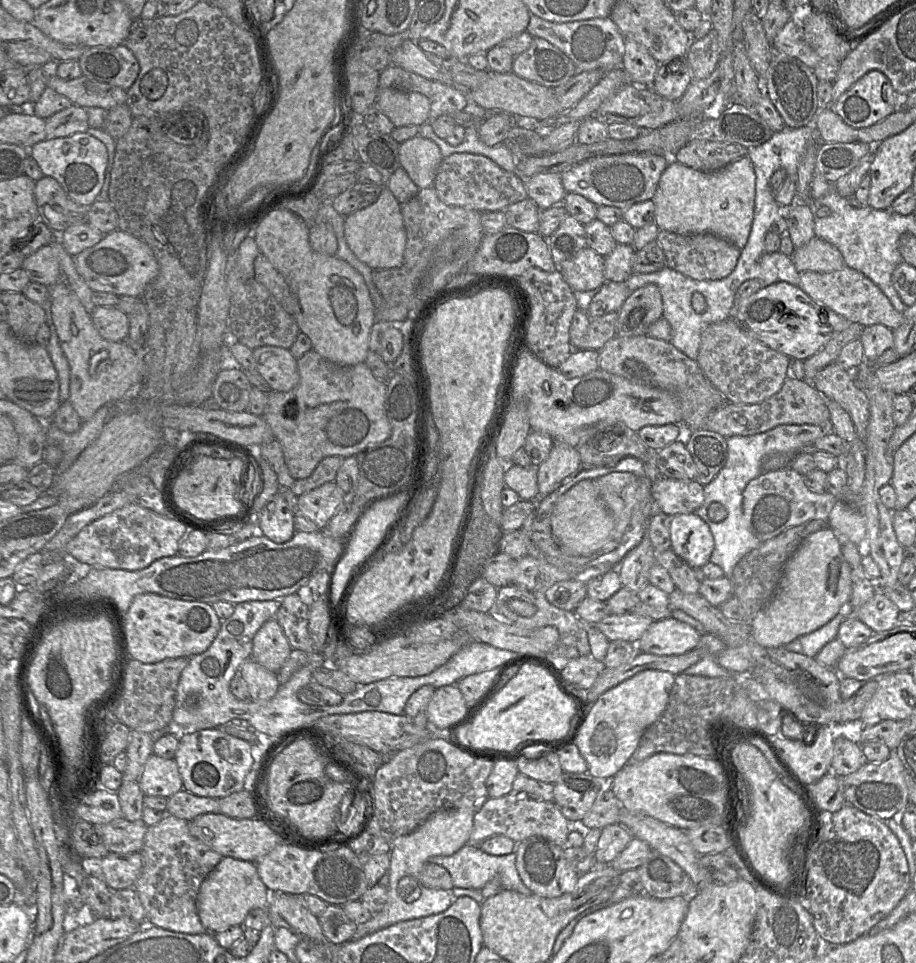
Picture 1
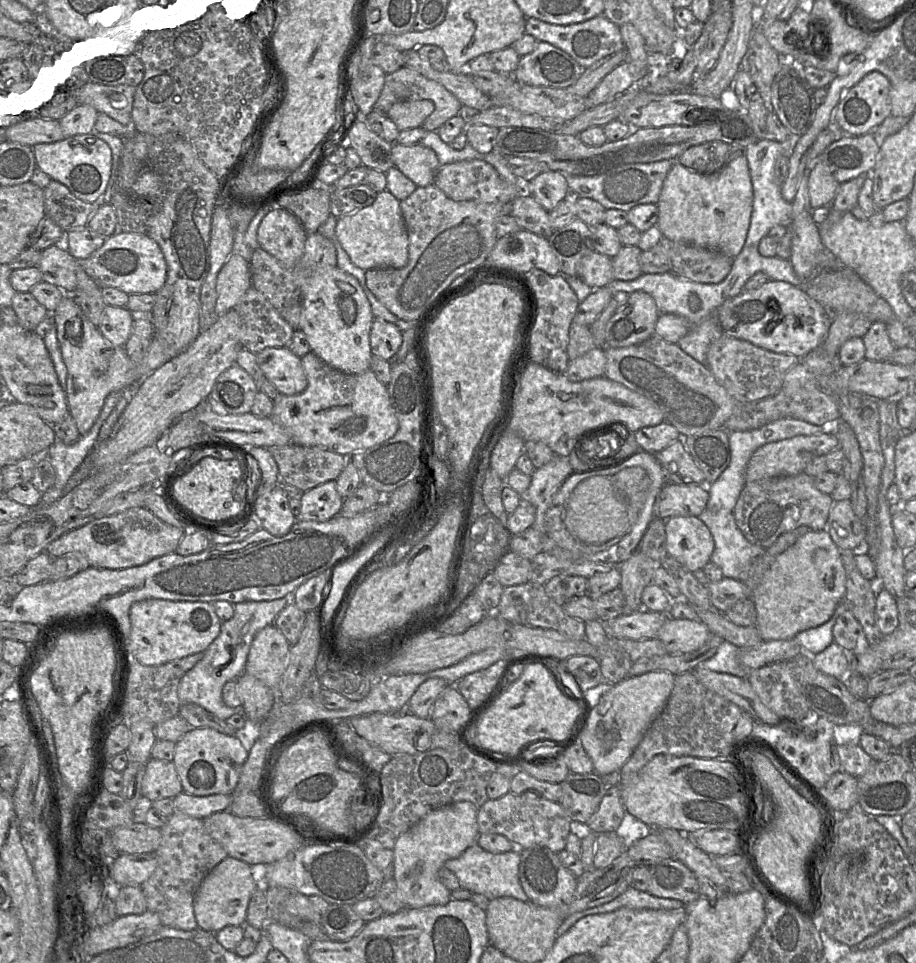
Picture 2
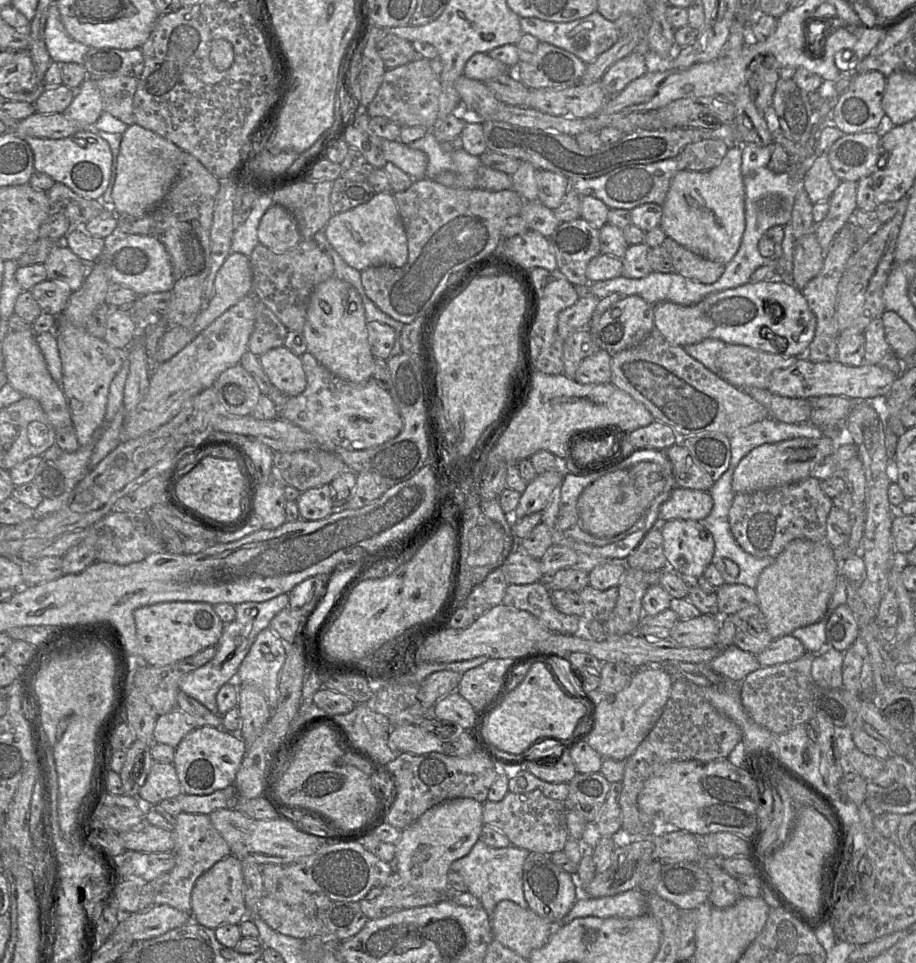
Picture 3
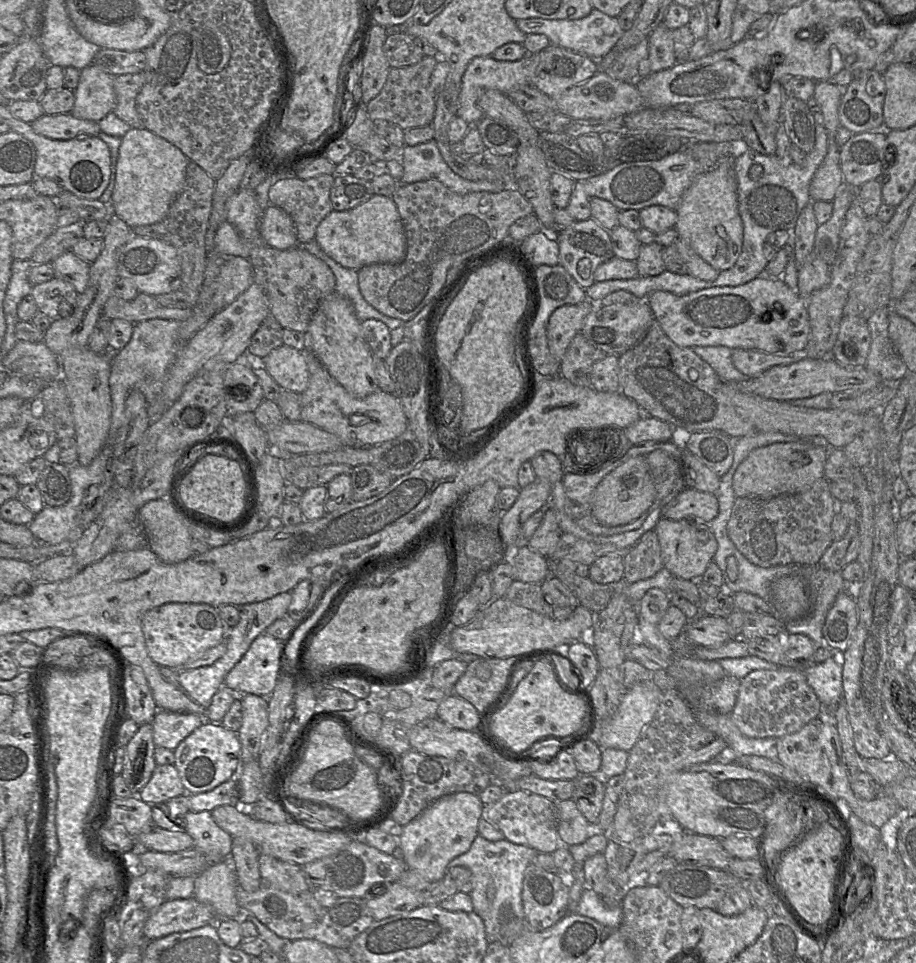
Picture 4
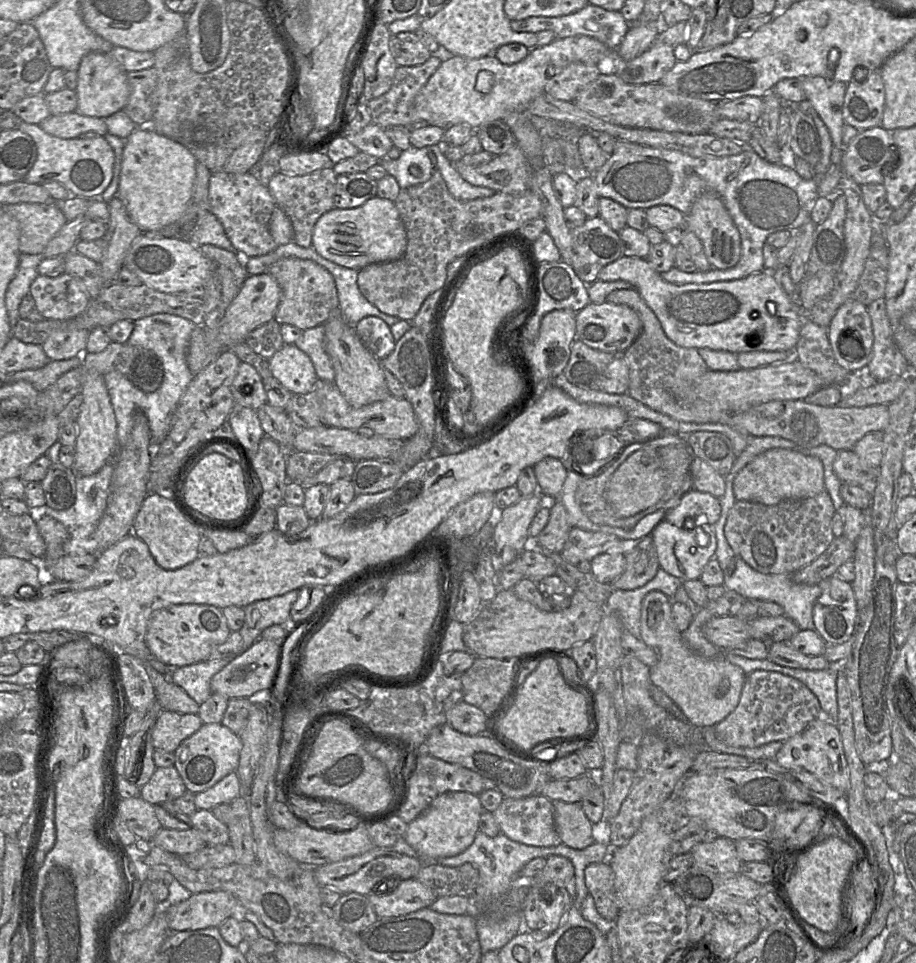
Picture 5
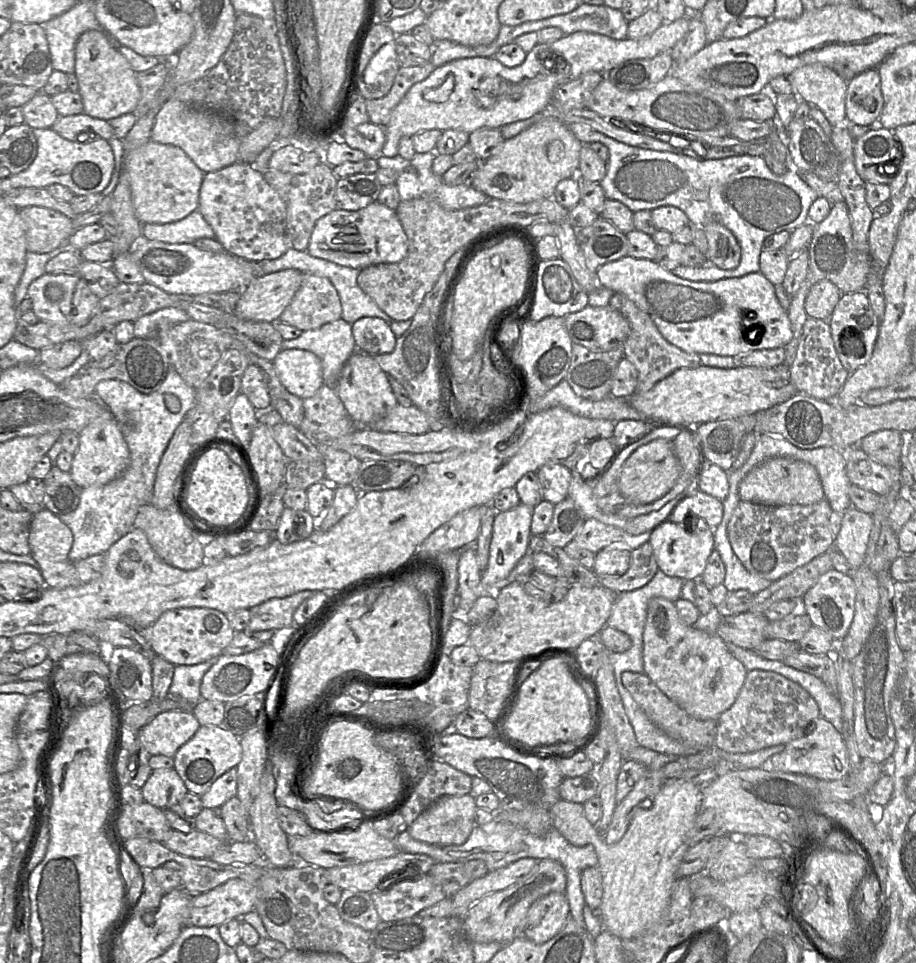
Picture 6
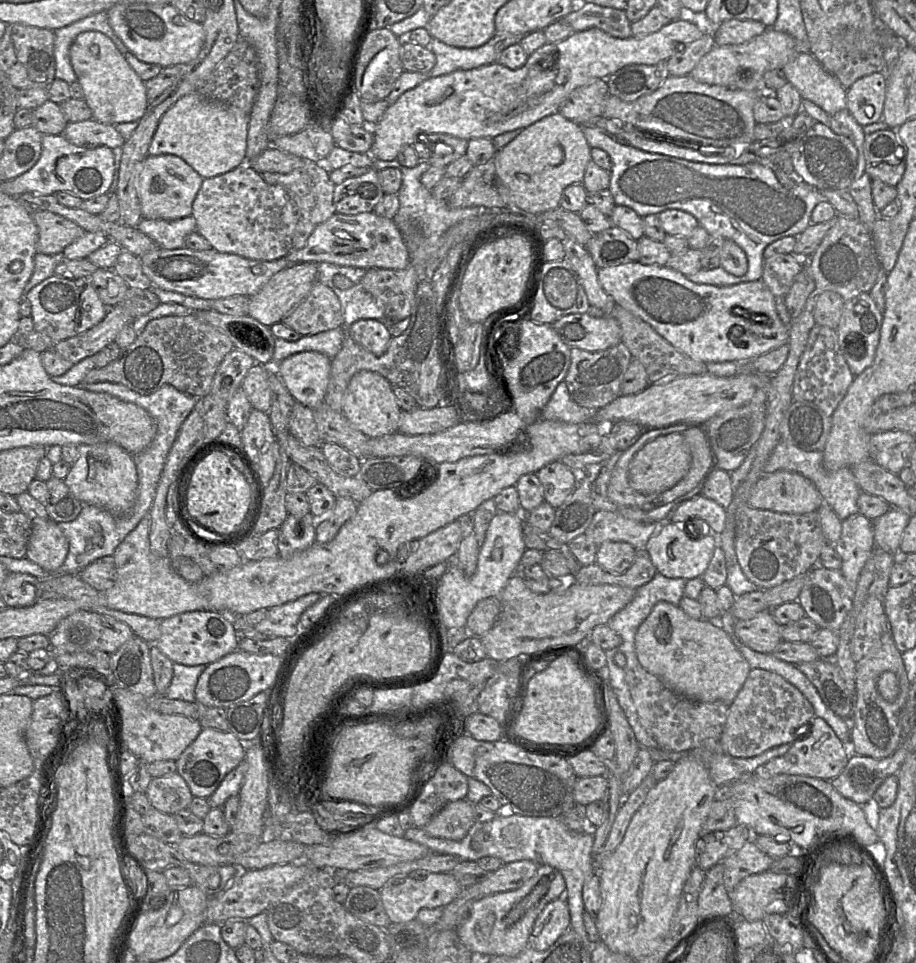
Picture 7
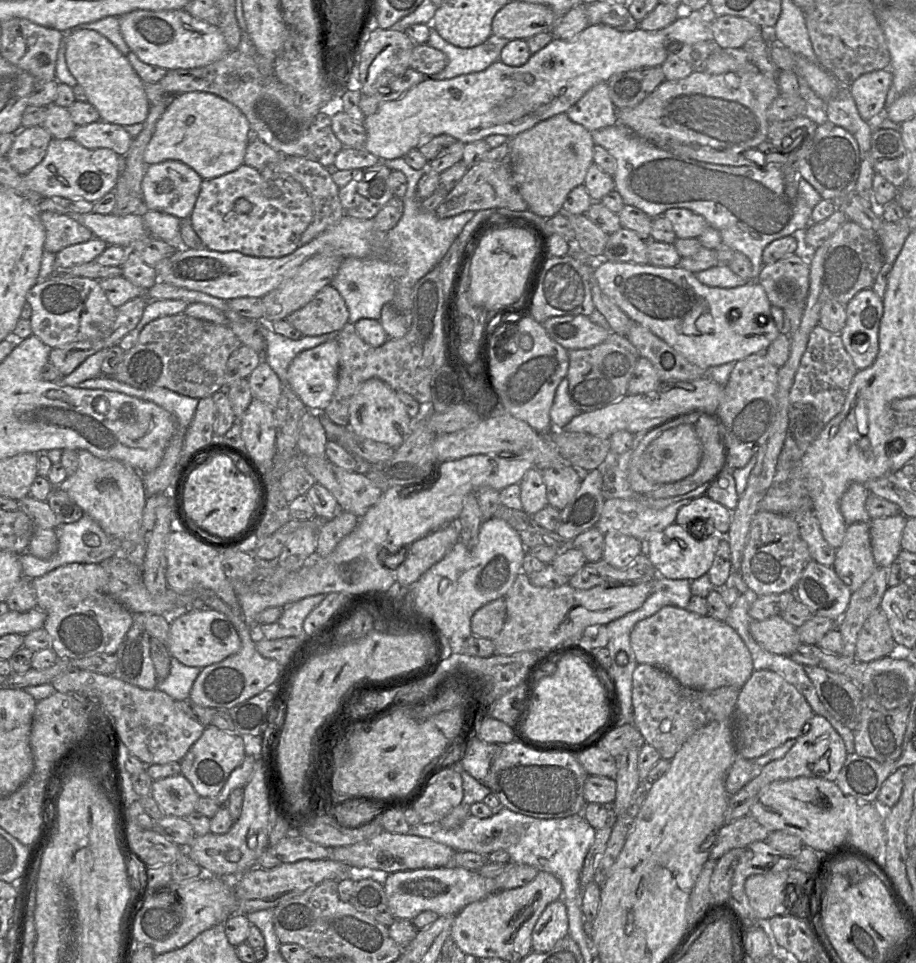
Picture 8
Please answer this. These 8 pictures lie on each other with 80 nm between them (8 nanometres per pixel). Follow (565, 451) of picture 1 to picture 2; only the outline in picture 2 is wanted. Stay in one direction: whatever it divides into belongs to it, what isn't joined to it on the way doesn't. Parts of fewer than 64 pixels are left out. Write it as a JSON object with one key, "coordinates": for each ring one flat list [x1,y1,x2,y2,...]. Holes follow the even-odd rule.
{"coordinates":[[555,456,549,463,534,470,528,490,524,495,520,495,522,503,530,503,537,507,544,500,551,500,573,472,568,458]]}

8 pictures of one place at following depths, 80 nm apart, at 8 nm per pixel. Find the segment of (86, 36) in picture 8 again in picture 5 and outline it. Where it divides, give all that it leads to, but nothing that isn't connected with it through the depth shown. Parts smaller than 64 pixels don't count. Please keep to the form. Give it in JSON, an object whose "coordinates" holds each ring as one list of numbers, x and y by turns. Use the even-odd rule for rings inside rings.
{"coordinates":[[89,53,85,55,77,70,76,94,78,98,77,110,81,115,107,118,121,111,129,98,127,73,119,62,109,53]]}

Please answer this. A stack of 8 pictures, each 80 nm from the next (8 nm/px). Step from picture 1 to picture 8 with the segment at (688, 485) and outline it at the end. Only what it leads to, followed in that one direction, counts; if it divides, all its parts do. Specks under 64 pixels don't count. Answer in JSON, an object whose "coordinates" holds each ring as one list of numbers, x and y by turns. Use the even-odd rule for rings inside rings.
{"coordinates":[[707,495,699,496,682,506,676,517,676,523,684,526,702,522,710,525,710,522,712,522,715,533,722,537,728,533,731,520,732,511]]}

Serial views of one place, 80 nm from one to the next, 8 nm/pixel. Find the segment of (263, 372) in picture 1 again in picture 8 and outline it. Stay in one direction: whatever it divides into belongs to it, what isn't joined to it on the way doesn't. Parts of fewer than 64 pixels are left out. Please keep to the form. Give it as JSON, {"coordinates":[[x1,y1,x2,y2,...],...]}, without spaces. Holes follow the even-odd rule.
{"coordinates":[[332,339,300,352,290,363,287,371,289,386,309,410,324,412,329,405,338,384,339,358,338,342]]}

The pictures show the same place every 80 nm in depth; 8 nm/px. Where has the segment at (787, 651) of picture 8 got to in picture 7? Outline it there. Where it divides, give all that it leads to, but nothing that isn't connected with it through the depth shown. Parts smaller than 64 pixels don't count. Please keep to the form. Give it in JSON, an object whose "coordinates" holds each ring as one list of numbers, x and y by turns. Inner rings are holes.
{"coordinates":[[771,610,762,611,752,619,739,619,734,631,738,639,750,649,771,654,775,647,783,641,781,626,774,620]]}

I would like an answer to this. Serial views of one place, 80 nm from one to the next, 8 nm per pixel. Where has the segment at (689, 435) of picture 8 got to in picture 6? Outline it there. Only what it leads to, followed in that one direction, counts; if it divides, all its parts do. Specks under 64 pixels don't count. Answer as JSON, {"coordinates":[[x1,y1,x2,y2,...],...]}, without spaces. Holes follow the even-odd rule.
{"coordinates":[[655,439,639,447,625,461,619,477,619,490,630,503,648,504,664,496,675,485,680,472,681,466,674,453,672,440]]}

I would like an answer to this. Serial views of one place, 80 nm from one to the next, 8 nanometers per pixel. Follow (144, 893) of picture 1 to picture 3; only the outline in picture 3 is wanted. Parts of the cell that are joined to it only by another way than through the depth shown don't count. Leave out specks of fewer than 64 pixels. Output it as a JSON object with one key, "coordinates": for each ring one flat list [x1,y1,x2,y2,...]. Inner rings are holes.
{"coordinates":[[181,812,171,831,174,841,173,852,176,864,170,871,152,880,154,905,169,905,182,912,191,913,191,894,196,880,216,862,231,854,230,848,221,834,213,827,209,815]]}

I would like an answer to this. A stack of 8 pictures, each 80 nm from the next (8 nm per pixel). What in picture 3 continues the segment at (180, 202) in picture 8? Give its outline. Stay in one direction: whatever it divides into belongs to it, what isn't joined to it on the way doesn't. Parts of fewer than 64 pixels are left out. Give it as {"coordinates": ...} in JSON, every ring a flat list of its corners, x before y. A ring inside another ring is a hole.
{"coordinates":[[137,124,122,134,112,189,113,210,118,216,142,218,163,200,175,181,182,150,162,136]]}

